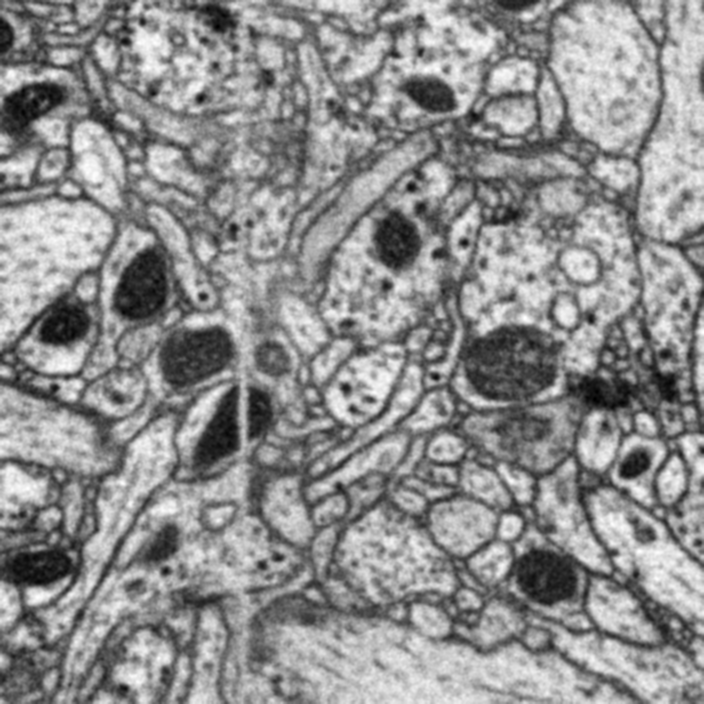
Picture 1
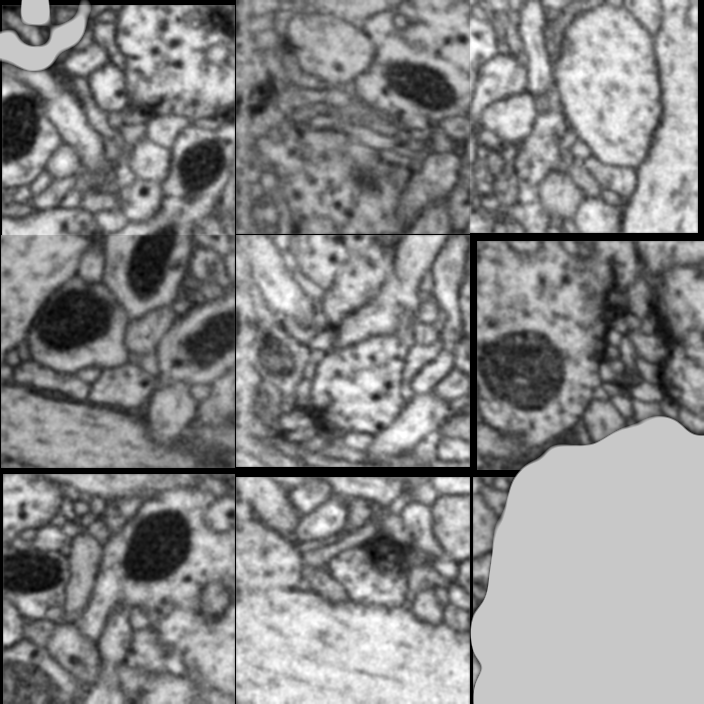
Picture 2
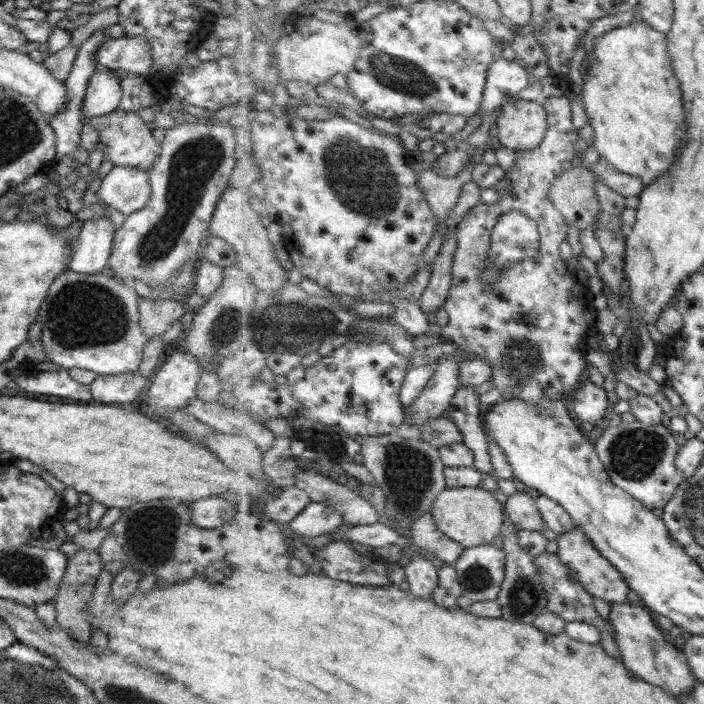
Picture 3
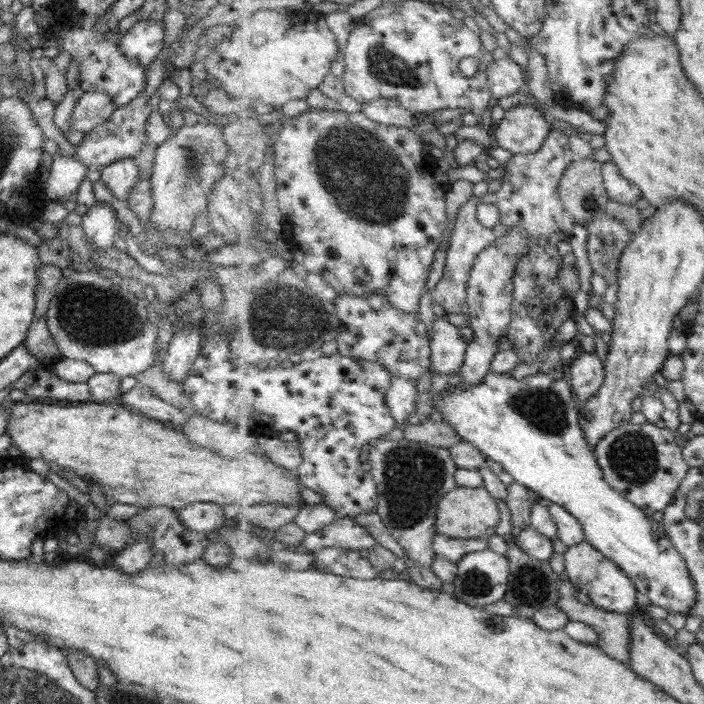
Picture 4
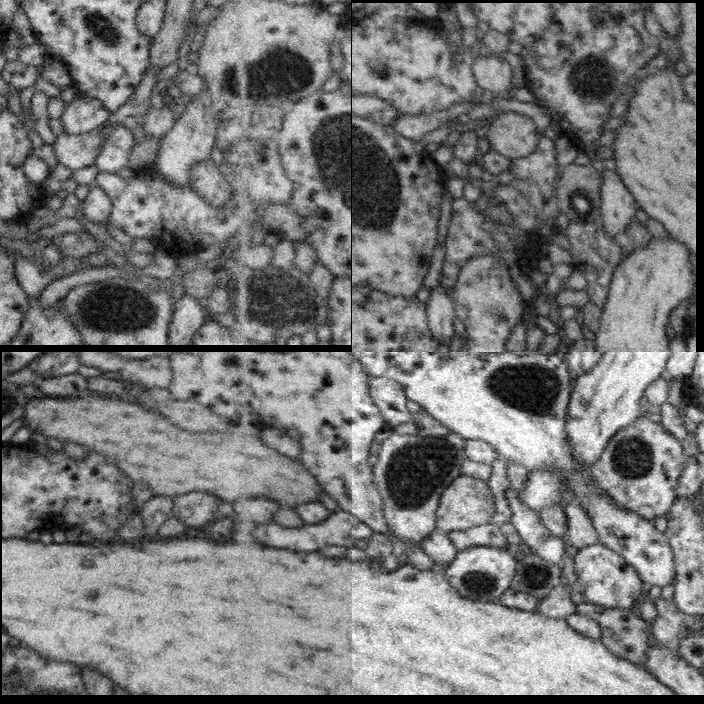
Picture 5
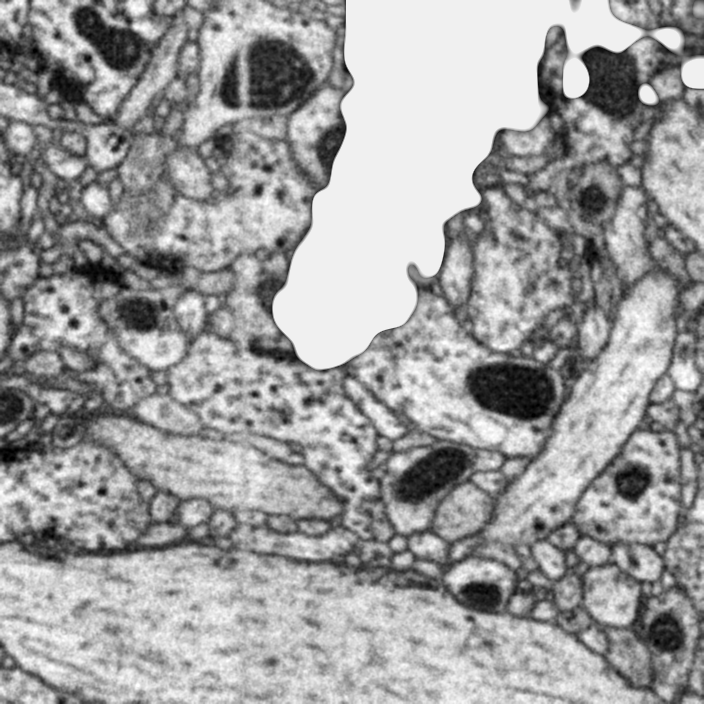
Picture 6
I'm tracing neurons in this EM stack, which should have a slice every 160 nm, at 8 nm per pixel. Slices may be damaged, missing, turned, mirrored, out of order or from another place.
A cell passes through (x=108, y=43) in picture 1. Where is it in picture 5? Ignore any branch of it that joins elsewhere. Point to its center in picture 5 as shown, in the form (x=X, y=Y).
(x=83, y=115)

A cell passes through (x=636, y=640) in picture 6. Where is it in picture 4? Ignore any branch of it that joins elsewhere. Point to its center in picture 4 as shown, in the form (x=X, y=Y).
(x=615, y=630)

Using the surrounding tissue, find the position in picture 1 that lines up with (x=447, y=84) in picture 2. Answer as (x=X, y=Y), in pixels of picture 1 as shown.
(x=446, y=85)

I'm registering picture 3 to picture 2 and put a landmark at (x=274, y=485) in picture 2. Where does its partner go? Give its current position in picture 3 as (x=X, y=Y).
(x=273, y=478)

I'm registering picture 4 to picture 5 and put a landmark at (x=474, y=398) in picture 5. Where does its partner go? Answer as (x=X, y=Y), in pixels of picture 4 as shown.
(x=474, y=407)

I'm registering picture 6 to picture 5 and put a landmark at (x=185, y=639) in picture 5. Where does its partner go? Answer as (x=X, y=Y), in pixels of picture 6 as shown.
(x=184, y=649)

